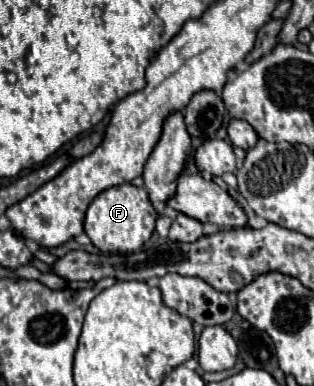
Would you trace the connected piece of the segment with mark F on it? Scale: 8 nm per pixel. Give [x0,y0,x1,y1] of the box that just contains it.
[84,184,156,252]

